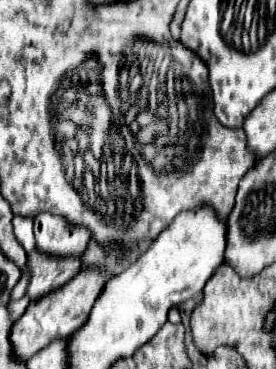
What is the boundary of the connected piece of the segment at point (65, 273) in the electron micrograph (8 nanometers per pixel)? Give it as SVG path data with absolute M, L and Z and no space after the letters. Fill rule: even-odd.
M35 249L27 257L27 267L31 269L27 295L39 299L73 279L81 269L81 257L51 257Z

